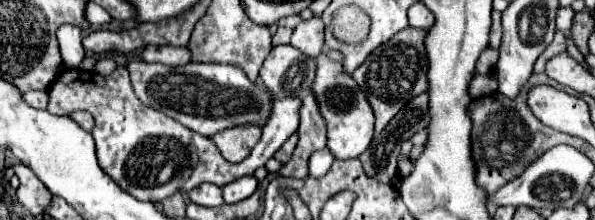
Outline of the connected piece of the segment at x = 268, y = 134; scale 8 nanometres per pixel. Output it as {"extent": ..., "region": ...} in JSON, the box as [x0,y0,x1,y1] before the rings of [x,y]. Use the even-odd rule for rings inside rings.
{"extent":[48,67,300,203],"region":[[[122,67],[114,69],[112,75],[108,75],[108,77],[102,77],[94,71],[64,69],[54,79],[52,87],[48,89],[48,97],[50,97],[48,111],[54,115],[68,115],[70,111],[76,111],[76,109],[84,109],[94,115],[96,125],[92,129],[92,137],[96,141],[96,153],[98,153],[100,167],[130,195],[134,195],[140,201],[152,201],[152,203],[162,201],[176,191],[190,191],[190,189],[198,187],[200,183],[214,183],[218,187],[224,187],[224,185],[232,183],[234,179],[240,179],[244,175],[254,175],[254,171],[258,167],[264,167],[266,161],[272,159],[272,155],[282,147],[282,143],[298,129],[298,109],[300,109],[300,99],[296,99],[296,97],[276,99],[272,105],[272,113],[270,113],[266,125],[262,127],[262,137],[256,143],[256,147],[252,149],[252,153],[248,155],[248,159],[244,159],[240,163],[230,163],[222,157],[222,153],[216,149],[216,145],[212,143],[210,137],[194,133],[192,129],[180,125],[172,117],[166,117],[162,111],[156,111],[156,109],[144,105],[134,95],[130,79],[128,79],[128,71]]]}

